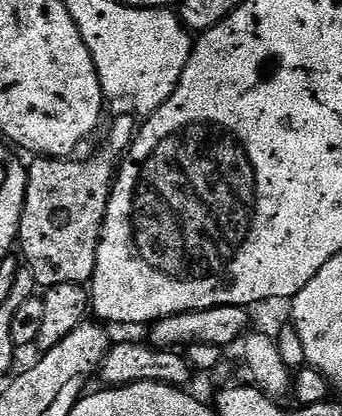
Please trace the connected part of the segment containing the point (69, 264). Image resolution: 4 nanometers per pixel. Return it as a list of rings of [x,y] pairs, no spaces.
[[[113,138],[101,151],[98,152],[94,158],[89,158],[86,162],[73,162],[77,160],[66,160],[64,158],[42,158],[38,157],[37,162],[32,167],[28,167],[27,173],[29,179],[27,180],[27,188],[25,189],[25,207],[21,213],[21,228],[19,231],[19,250],[25,253],[23,255],[24,265],[33,273],[34,283],[38,287],[41,286],[54,286],[54,288],[60,288],[62,286],[72,286],[74,284],[85,284],[90,281],[95,272],[95,264],[97,263],[97,251],[99,249],[99,243],[101,241],[101,228],[106,225],[107,218],[105,218],[105,209],[109,206],[109,185],[113,182],[113,161],[124,152],[127,142],[124,142],[121,138]]]

